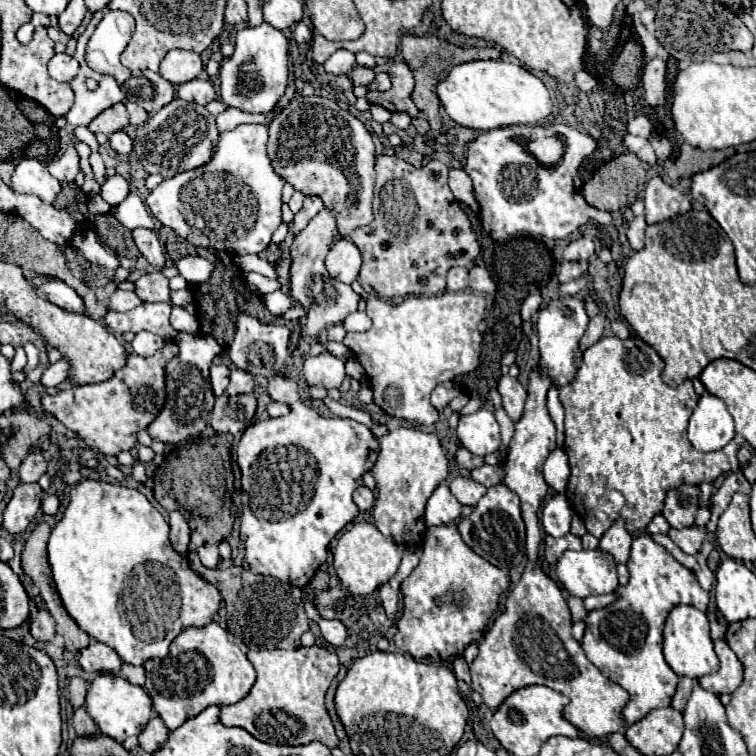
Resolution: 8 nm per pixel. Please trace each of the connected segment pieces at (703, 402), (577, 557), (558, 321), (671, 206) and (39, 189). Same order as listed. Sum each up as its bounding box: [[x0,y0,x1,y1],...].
[[689,393,735,453],[557,551,617,597],[537,295,589,387],[643,175,691,225],[9,157,61,203]]

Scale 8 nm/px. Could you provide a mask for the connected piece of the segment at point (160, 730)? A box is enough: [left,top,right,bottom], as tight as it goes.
[139,717,169,753]

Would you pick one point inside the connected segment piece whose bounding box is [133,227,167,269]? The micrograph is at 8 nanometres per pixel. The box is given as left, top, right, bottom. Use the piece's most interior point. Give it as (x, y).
(145, 239)

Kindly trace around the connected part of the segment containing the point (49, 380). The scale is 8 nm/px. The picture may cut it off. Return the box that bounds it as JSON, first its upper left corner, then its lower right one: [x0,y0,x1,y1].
[41,359,69,387]

